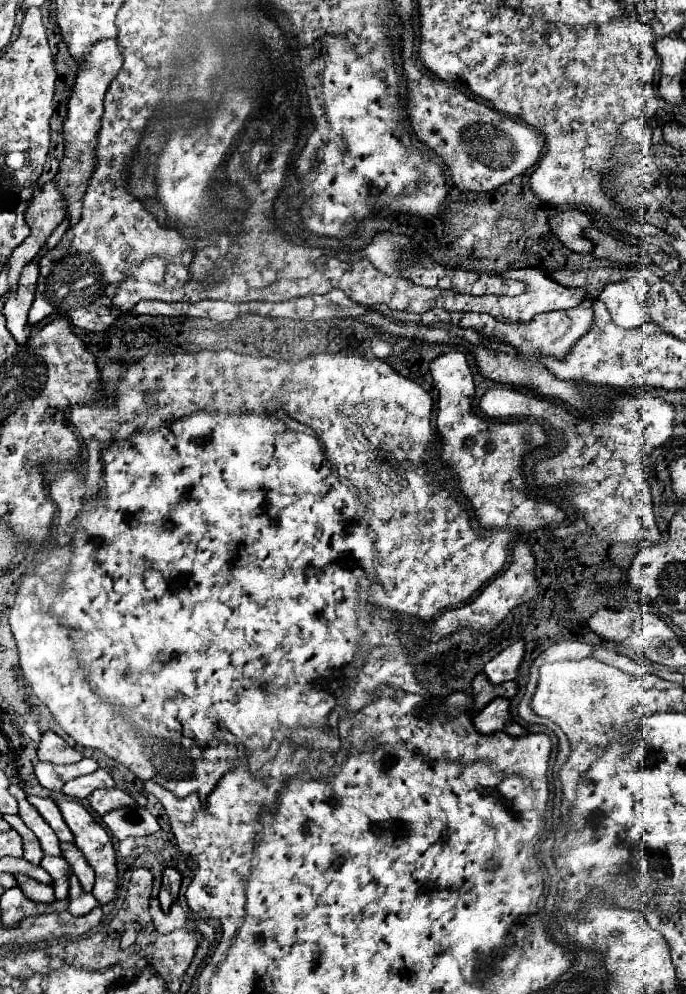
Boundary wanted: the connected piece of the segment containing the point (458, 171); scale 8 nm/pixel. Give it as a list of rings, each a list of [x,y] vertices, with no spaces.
[[[430,75],[410,81],[408,91],[408,115],[416,137],[446,161],[458,189],[492,191],[516,175],[522,175],[540,159],[544,137],[538,129],[514,121]]]

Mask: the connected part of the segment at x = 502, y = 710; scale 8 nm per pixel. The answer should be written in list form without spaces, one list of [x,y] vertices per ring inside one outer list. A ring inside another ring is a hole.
[[[494,699],[488,703],[476,717],[474,717],[474,727],[482,735],[494,735],[498,731],[508,733],[512,737],[522,737],[524,729],[510,717],[510,701],[508,699]]]

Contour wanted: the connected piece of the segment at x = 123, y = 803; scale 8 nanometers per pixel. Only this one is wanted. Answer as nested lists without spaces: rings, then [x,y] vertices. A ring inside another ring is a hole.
[[[112,787],[112,789],[96,789],[90,795],[90,805],[98,815],[104,815],[118,807],[132,807],[132,805],[136,805],[136,801],[126,791]]]

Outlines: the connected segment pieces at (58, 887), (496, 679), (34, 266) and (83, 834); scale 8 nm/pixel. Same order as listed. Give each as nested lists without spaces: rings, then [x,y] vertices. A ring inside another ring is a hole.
[[[44,855],[42,859],[42,869],[46,869],[50,873],[50,877],[54,879],[52,887],[56,891],[56,899],[66,899],[68,897],[68,877],[72,875],[70,865],[66,863],[64,857],[50,857]]]
[[[520,639],[510,647],[506,647],[504,651],[500,651],[492,661],[488,661],[484,665],[484,675],[492,679],[494,685],[514,681],[518,675],[518,665],[522,657],[524,657],[524,641]]]
[[[40,253],[30,263],[24,265],[16,291],[10,291],[6,295],[6,303],[4,303],[6,327],[18,345],[24,345],[28,341],[28,311],[34,301],[36,279],[38,279],[38,263],[36,261],[40,261]]]
[[[58,799],[56,801],[58,809],[62,811],[62,817],[66,821],[66,825],[70,827],[70,831],[74,833],[74,843],[76,847],[82,851],[82,855],[86,857],[86,861],[90,863],[90,867],[96,873],[96,885],[92,889],[92,895],[100,901],[100,905],[108,903],[114,897],[116,885],[118,885],[118,871],[116,871],[116,853],[112,847],[112,841],[108,837],[108,833],[102,829],[100,823],[96,823],[92,819],[92,815],[74,799]]]

